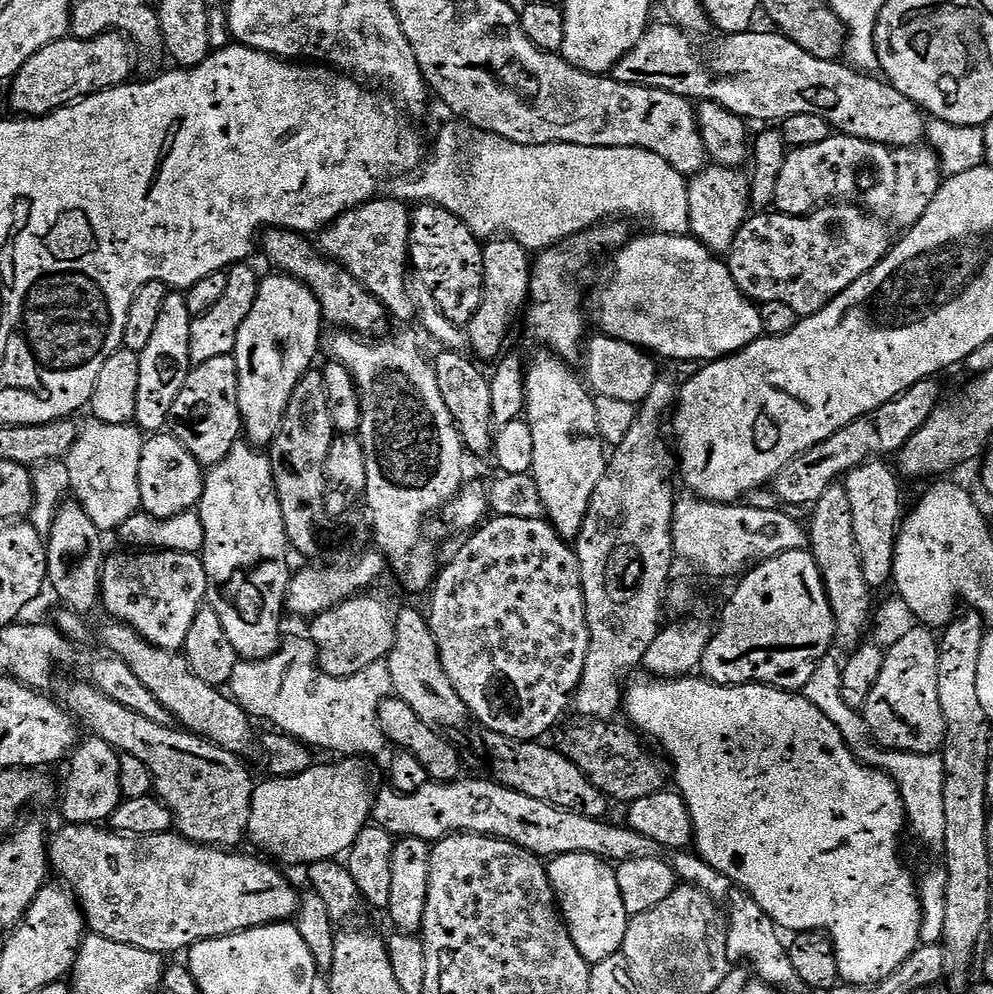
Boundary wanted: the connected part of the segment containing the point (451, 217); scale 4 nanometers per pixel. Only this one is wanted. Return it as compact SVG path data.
M420 202L411 209L412 234L408 248L410 251L410 264L420 275L423 287L434 298L436 308L450 322L467 326L474 318L478 306L484 297L484 249L481 241L463 219L459 220L456 212L446 210L440 204Z

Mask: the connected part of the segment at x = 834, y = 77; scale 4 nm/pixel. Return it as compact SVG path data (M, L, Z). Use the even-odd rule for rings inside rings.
M667 22L653 23L644 33L634 50L627 52L612 67L613 80L626 86L640 86L654 90L666 90L670 94L687 96L693 102L700 102L707 97L721 108L728 108L734 115L745 121L768 120L764 122L783 122L798 114L818 114L827 120L839 135L853 136L869 140L875 144L887 144L889 148L914 148L925 139L926 116L911 100L907 100L892 85L872 74L863 74L851 67L843 68L840 62L822 61L806 50L799 48L776 30L770 32L733 32L725 35L708 53L704 60L696 53L689 37L679 28L673 28ZM704 64L712 73L708 76L708 85L704 88Z

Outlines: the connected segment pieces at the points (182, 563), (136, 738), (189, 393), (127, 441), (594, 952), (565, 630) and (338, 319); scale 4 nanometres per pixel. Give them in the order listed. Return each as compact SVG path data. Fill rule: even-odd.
M119 550L107 557L104 562L104 579L100 582L100 590L102 593L102 604L106 609L108 607L109 617L115 618L117 621L128 624L136 631L144 640L148 640L154 646L165 648L171 652L180 652L186 642L186 634L190 634L190 626L194 623L194 618L205 607L206 601L210 596L210 585L208 575L204 569L204 561L197 553L194 552L161 552L159 550Z
M84 682L81 688L74 689L69 694L68 700L77 708L77 712L74 712L75 719L83 727L85 724L93 737L105 740L120 754L138 758L138 762L147 766L152 775L155 795L172 811L172 823L175 831L185 840L191 840L193 844L202 844L221 850L236 850L239 849L240 843L245 843L248 835L248 823L250 822L254 779L252 780L247 766L240 761L243 759L237 753L227 752L225 748L211 744L204 737L196 735L191 730L185 730L180 726L172 728L173 726L168 724L159 724L146 718L141 712L135 712L121 704L115 704L109 696L103 696L98 689L93 688L88 682Z
M235 355L210 358L210 362L195 365L182 386L182 394L178 394L178 402L174 402L171 419L174 421L174 435L194 453L201 465L211 466L222 462L242 436L238 406L238 362Z
M132 424L92 425L81 431L66 463L70 470L71 495L86 510L90 522L105 534L115 533L135 512L141 511L138 466L142 462L145 437Z
M590 854L553 856L547 861L546 867L560 915L563 916L564 923L568 925L570 938L574 938L574 946L578 946L578 954L582 954L582 958L586 958L589 965L602 962L611 956L621 955L630 917L626 914L626 906L622 906L622 894L618 890L616 868L609 861L594 858Z
M496 516L483 526L475 529L467 537L468 540L452 556L448 565L439 569L431 589L432 605L426 611L426 619L434 638L438 642L438 650L442 658L442 666L446 670L446 678L454 682L454 690L458 690L458 698L466 702L473 721L477 725L485 724L497 737L505 740L536 742L559 722L564 711L573 703L576 687L580 684L582 670L586 666L586 654L590 646L590 630L586 618L586 602L582 590L582 574L580 563L576 557L576 549L565 537L561 536L547 519L531 520L530 518L506 518Z
M287 228L271 229L263 237L262 252L268 255L268 260L273 264L273 269L279 270L285 276L293 276L295 280L301 280L303 284L311 288L318 298L323 319L328 320L332 326L339 326L344 330L355 330L360 334L368 334L372 327L386 316L386 309L367 288L352 282L347 272L343 271L339 264L325 258L314 247L307 235L290 232Z

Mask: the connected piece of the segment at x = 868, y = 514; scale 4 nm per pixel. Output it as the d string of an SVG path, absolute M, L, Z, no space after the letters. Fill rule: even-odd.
M877 458L867 460L850 470L843 477L842 483L850 502L850 514L854 517L854 542L858 542L858 558L862 558L862 575L866 578L869 588L879 590L884 583L892 580L894 558L896 557L896 537L899 536L902 527L902 512L900 516L900 483L901 477L897 469L892 468L887 459Z

